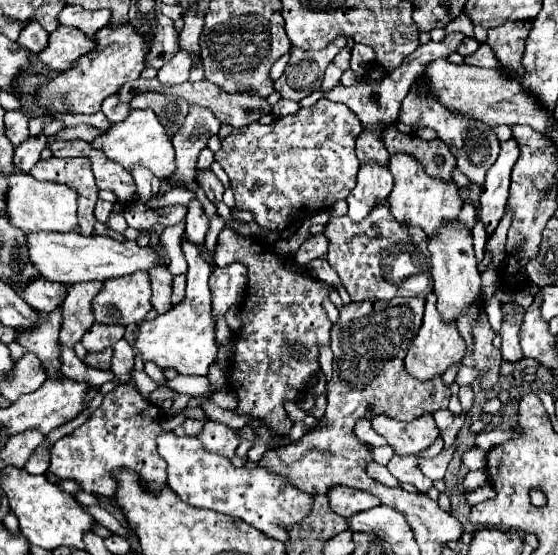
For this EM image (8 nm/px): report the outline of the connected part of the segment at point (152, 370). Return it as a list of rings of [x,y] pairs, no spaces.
[[[147,363],[147,365],[145,365],[145,373],[147,373],[153,381],[157,381],[159,387],[167,387],[167,385],[165,385],[167,379],[165,379],[165,375],[163,375],[163,369],[157,367],[155,363]]]

